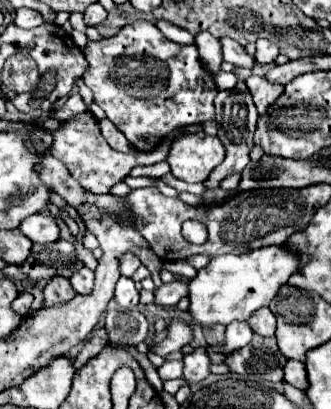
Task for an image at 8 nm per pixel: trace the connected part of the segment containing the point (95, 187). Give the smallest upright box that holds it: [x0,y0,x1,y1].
[50,112,174,194]

